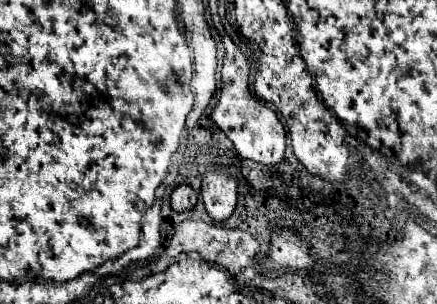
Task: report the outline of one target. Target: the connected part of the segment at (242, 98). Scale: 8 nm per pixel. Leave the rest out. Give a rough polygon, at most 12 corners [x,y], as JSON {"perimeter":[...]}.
{"perimeter":[[221,31],[225,65],[211,113],[237,153],[283,161],[285,129],[249,91],[249,61]]}

